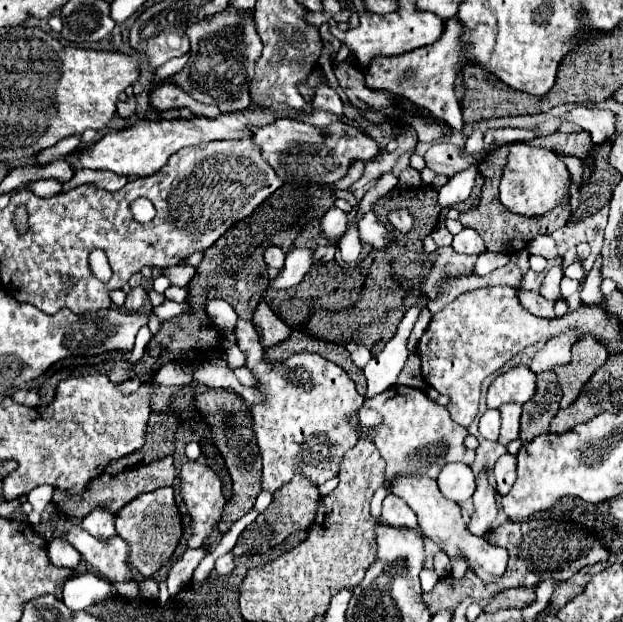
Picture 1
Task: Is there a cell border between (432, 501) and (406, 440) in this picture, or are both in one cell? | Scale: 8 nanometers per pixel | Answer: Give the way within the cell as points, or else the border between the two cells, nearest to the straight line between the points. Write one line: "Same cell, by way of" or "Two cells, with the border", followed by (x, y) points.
Two cells, with the border (391, 492), (391, 483), (392, 480), (396, 479), (396, 476), (427, 476), (431, 479), (437, 480)

